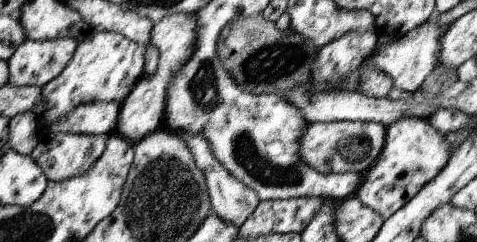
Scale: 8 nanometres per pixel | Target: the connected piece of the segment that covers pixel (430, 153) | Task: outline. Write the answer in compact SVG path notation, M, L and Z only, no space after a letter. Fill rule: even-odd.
M416 117L399 118L388 125L386 140L373 165L363 173L362 183L358 185L356 196L361 203L388 220L401 209L425 184L433 181L449 163L452 145L444 134L437 131L429 119Z

